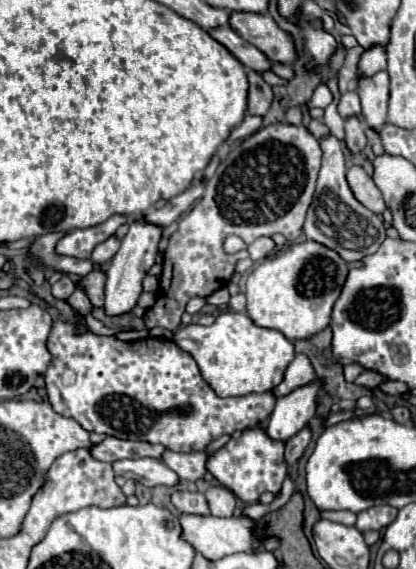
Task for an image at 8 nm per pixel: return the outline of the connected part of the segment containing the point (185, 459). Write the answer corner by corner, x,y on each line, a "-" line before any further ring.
223,435
214,440
204,451
194,451
194,453
174,453
166,451
164,453
164,463
182,479
182,481
198,481
206,475
206,459
210,453
220,449
231,439
230,435

